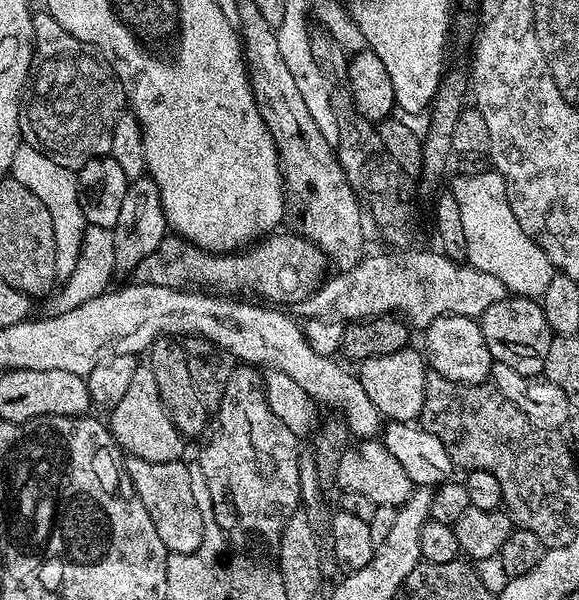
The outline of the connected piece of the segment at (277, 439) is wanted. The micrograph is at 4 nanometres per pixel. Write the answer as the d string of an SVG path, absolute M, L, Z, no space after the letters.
M250 365L235 366L232 377L228 377L228 389L224 389L222 403L213 416L212 430L205 440L206 448L203 449L202 456L197 456L196 462L204 473L204 481L214 502L217 518L220 521L234 519L236 526L243 527L262 539L274 541L285 529L290 516L300 507L300 439L292 433L292 429L288 429L288 425L284 425L284 421L280 421L280 417L276 417L276 413L272 413L266 400L263 376L257 373L259 374Z

